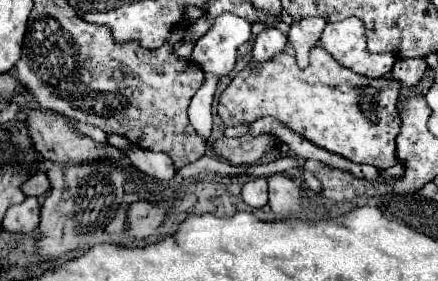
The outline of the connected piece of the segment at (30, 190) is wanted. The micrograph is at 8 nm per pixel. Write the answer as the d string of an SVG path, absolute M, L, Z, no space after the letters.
M37 172L37 174L31 174L23 184L21 184L21 190L25 196L41 196L49 190L49 180L45 176L45 172Z

